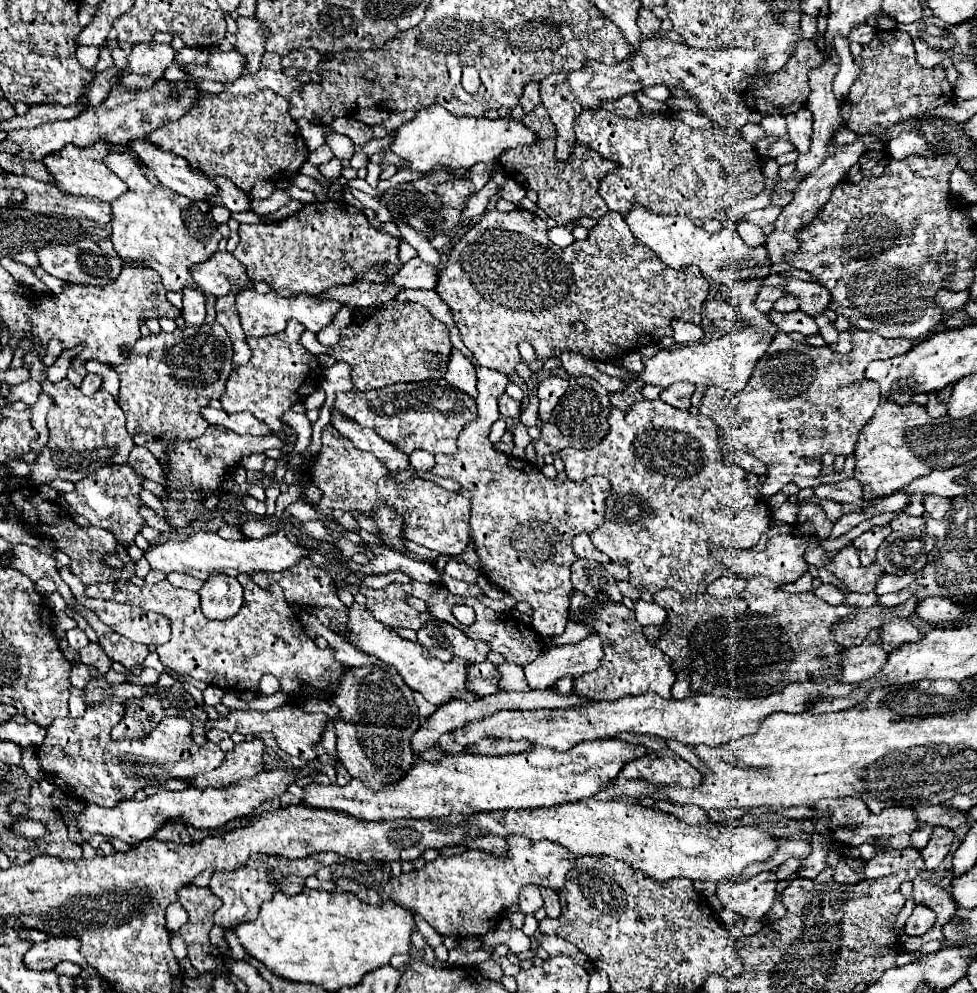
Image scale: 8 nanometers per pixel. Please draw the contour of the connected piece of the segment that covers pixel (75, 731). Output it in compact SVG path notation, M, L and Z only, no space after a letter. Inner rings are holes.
M103 701L87 707L83 717L55 719L47 727L47 737L37 751L45 777L57 787L59 781L63 781L67 793L85 803L111 807L133 797L133 793L147 783L195 777L219 767L223 761L225 753L217 743L207 741L203 747L194 743L191 722L179 715L165 717L167 719L164 718L143 741L111 741L109 731L119 723L119 717L123 717L123 707L121 701Z

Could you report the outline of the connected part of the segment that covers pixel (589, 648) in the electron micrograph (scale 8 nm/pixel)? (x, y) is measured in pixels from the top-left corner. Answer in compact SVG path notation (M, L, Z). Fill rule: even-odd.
M589 635L587 639L575 645L549 647L535 661L523 667L527 685L531 689L547 689L555 685L559 677L581 677L587 671L599 667L603 657L603 647L597 635Z

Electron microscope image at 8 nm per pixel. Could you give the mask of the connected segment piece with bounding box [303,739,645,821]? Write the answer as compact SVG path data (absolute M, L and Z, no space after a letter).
M597 739L597 741L583 741L567 751L553 751L549 747L535 747L533 751L525 751L519 755L507 757L475 757L475 755L443 755L439 761L415 761L413 767L395 783L383 785L379 789L367 787L361 779L349 779L347 785L337 783L309 783L305 787L307 797L303 799L305 807L311 809L337 809L355 815L357 819L365 821L383 821L383 819L459 819L463 815L485 813L485 811L499 811L499 809L535 809L535 807L553 807L563 803L581 801L593 797L603 783L615 779L623 765L631 759L637 759L645 753L645 747L629 745L617 739Z

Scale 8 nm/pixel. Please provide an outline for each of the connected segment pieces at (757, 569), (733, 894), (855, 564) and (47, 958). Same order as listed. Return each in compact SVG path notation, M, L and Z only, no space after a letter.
M793 535L771 537L763 551L757 551L753 547L751 549L725 549L725 547L715 547L713 543L709 543L709 549L717 561L731 567L733 573L741 575L743 579L749 579L753 575L763 575L763 577L769 577L771 581L775 581L777 585L785 585L785 583L793 583L807 571L807 563L803 559L807 545L801 537L793 537Z
M773 871L759 873L745 883L717 883L717 897L721 903L751 919L763 917L775 903L777 875Z
M849 543L841 551L837 551L835 557L825 563L825 567L837 575L851 591L855 593L871 593L875 587L875 579L881 575L879 567L861 567L859 565L859 551Z
M61 935L61 937L51 937L43 943L35 943L31 951L25 955L25 963L31 969L43 971L43 969L53 969L61 961L71 961L77 965L83 965L85 959L79 955L79 939L73 935Z

